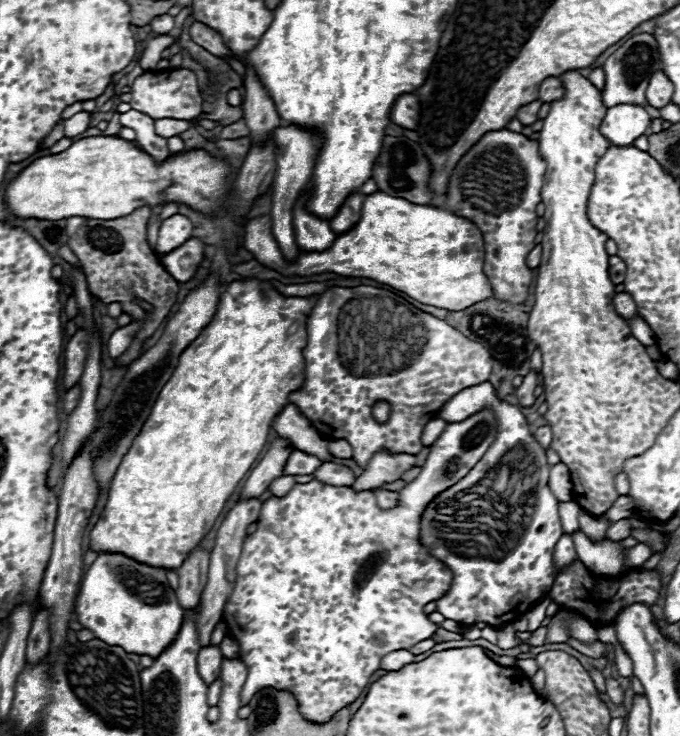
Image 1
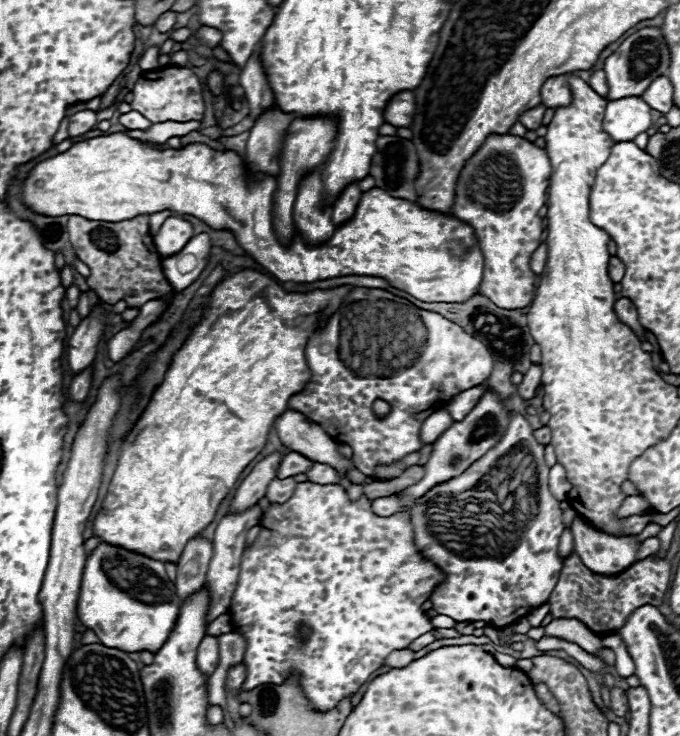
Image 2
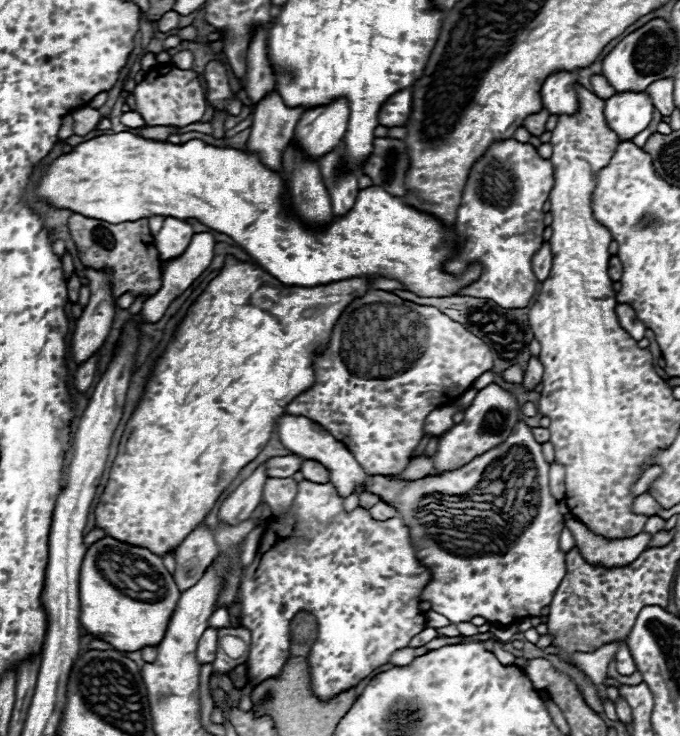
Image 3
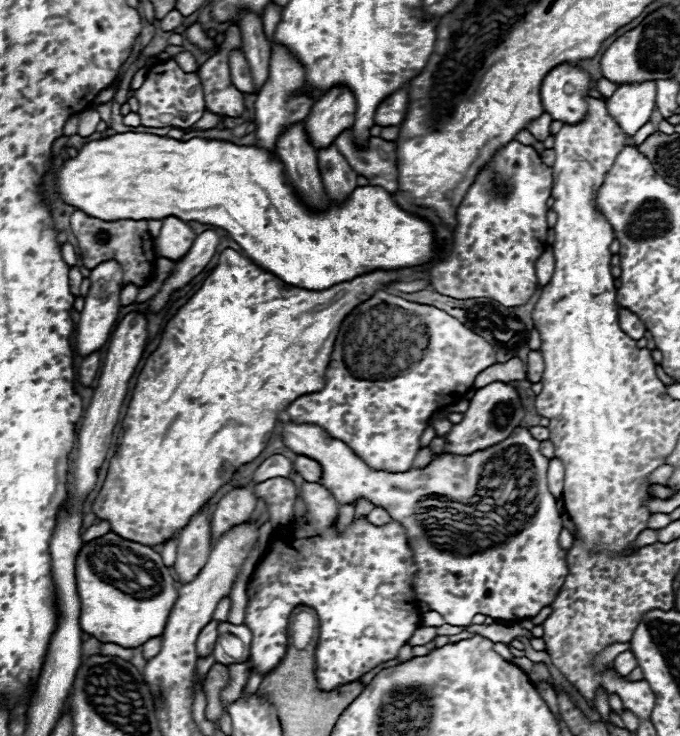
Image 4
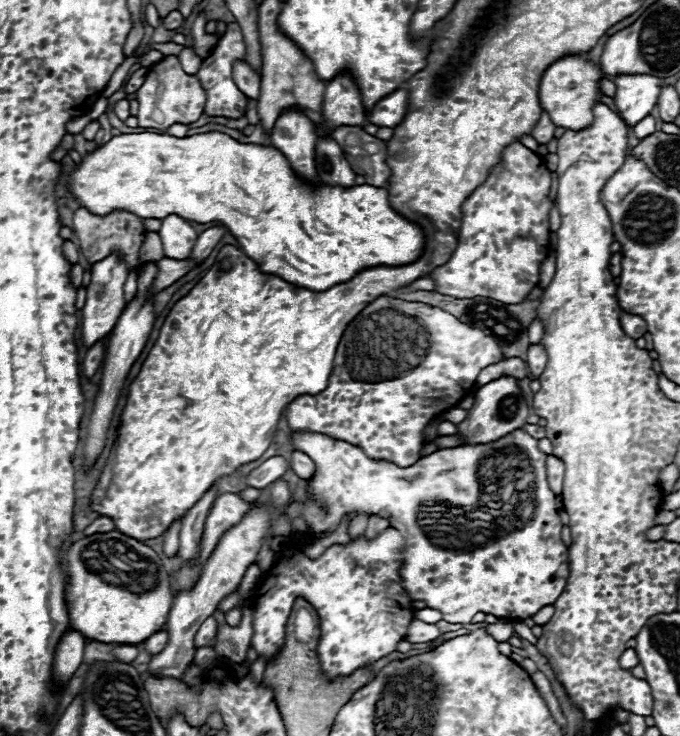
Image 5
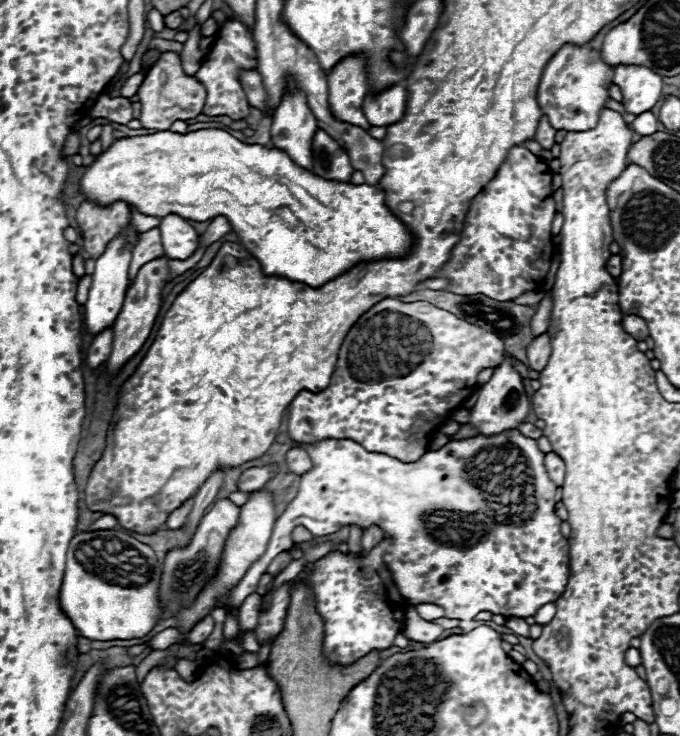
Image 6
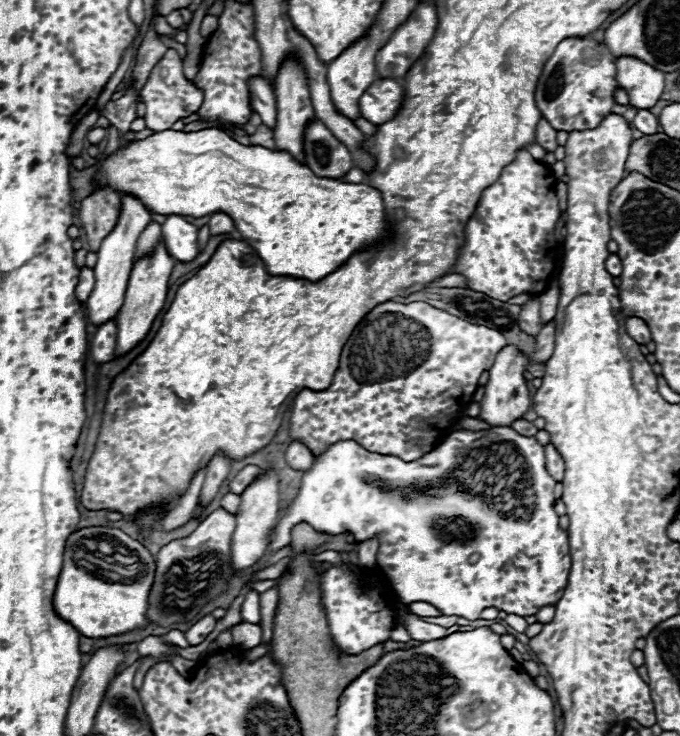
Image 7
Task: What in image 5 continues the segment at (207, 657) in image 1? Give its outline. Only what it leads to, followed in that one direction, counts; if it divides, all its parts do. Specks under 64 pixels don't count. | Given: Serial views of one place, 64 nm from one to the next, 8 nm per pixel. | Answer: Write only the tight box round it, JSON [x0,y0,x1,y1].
[194,616,216,648]

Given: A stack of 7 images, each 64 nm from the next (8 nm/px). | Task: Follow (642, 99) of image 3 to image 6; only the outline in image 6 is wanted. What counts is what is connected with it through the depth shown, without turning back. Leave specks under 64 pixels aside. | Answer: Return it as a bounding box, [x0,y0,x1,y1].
[612,66,662,116]

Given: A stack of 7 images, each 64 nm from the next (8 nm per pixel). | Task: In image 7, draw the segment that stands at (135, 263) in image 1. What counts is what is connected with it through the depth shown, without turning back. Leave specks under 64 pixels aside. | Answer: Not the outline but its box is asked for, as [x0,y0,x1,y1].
[80,190,120,250]

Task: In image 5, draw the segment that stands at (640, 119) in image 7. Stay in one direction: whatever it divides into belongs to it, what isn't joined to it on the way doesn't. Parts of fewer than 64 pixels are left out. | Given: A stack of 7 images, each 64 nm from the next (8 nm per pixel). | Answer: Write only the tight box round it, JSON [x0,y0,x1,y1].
[632,114,656,140]

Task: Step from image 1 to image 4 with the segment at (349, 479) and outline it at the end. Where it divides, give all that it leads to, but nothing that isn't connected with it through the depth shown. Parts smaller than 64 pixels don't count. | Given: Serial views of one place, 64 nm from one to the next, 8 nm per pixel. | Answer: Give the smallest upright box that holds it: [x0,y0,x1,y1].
[294,456,320,482]

